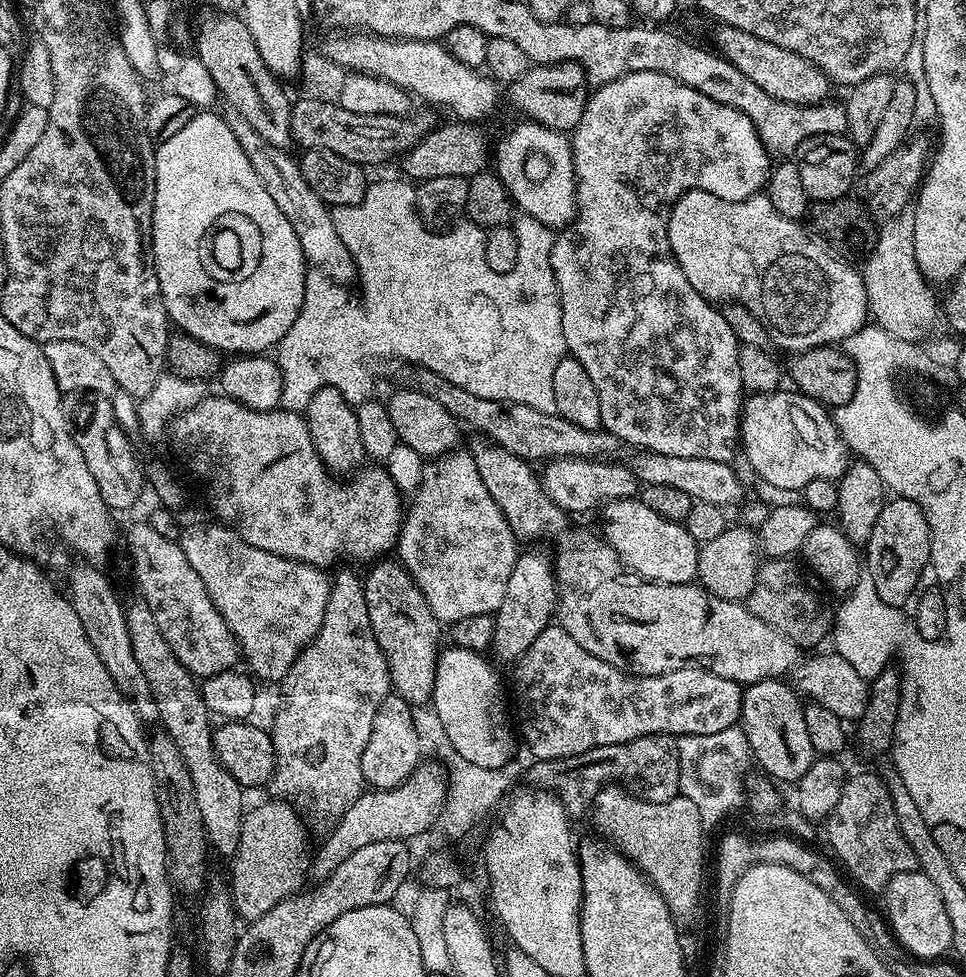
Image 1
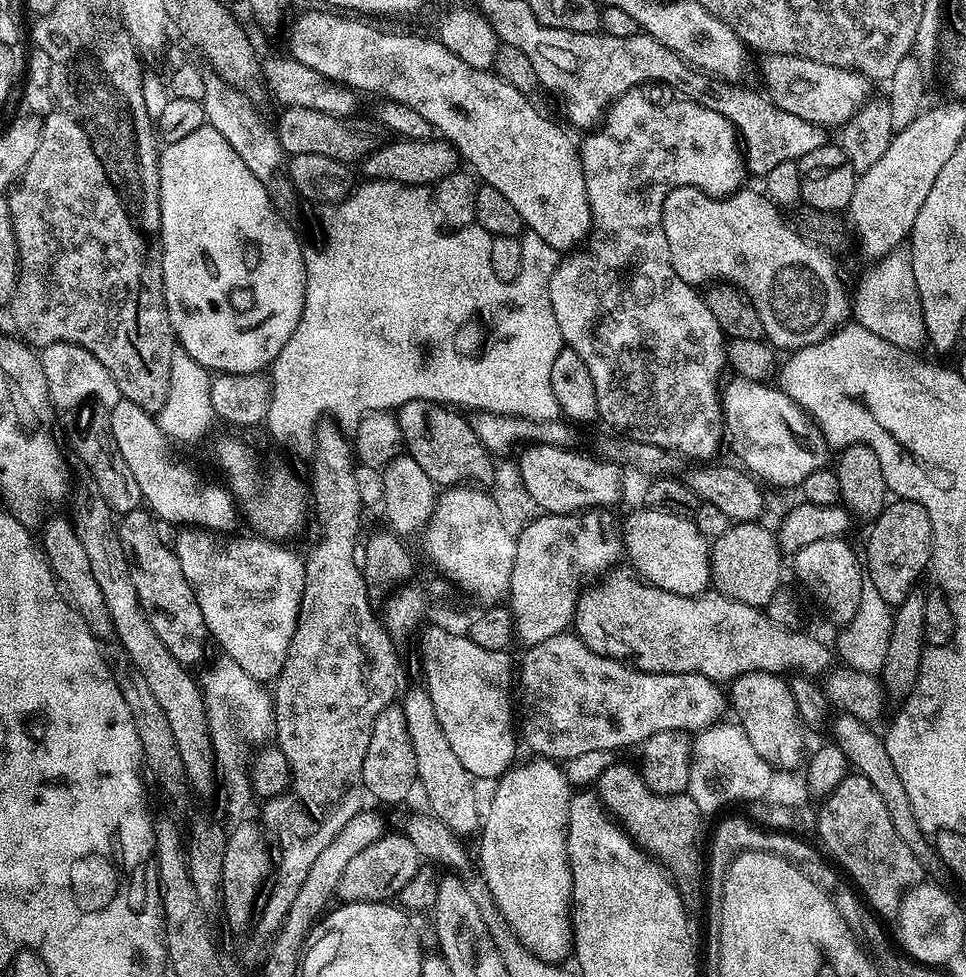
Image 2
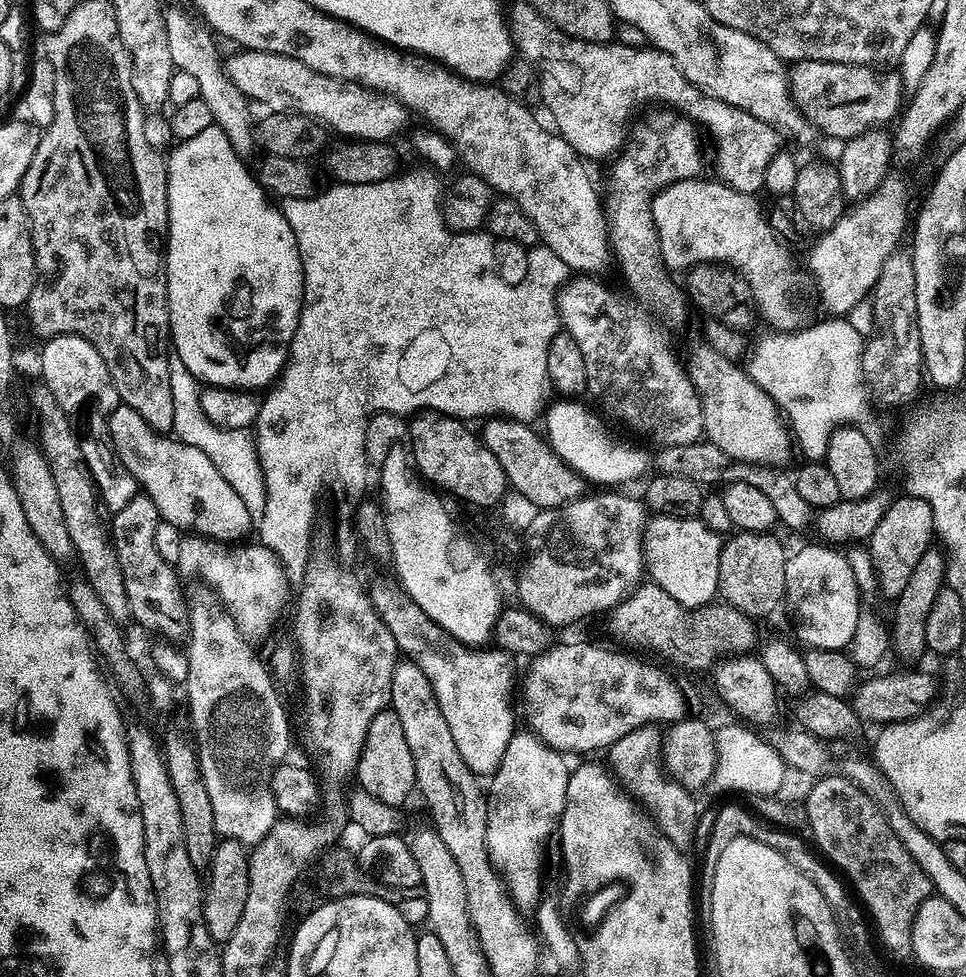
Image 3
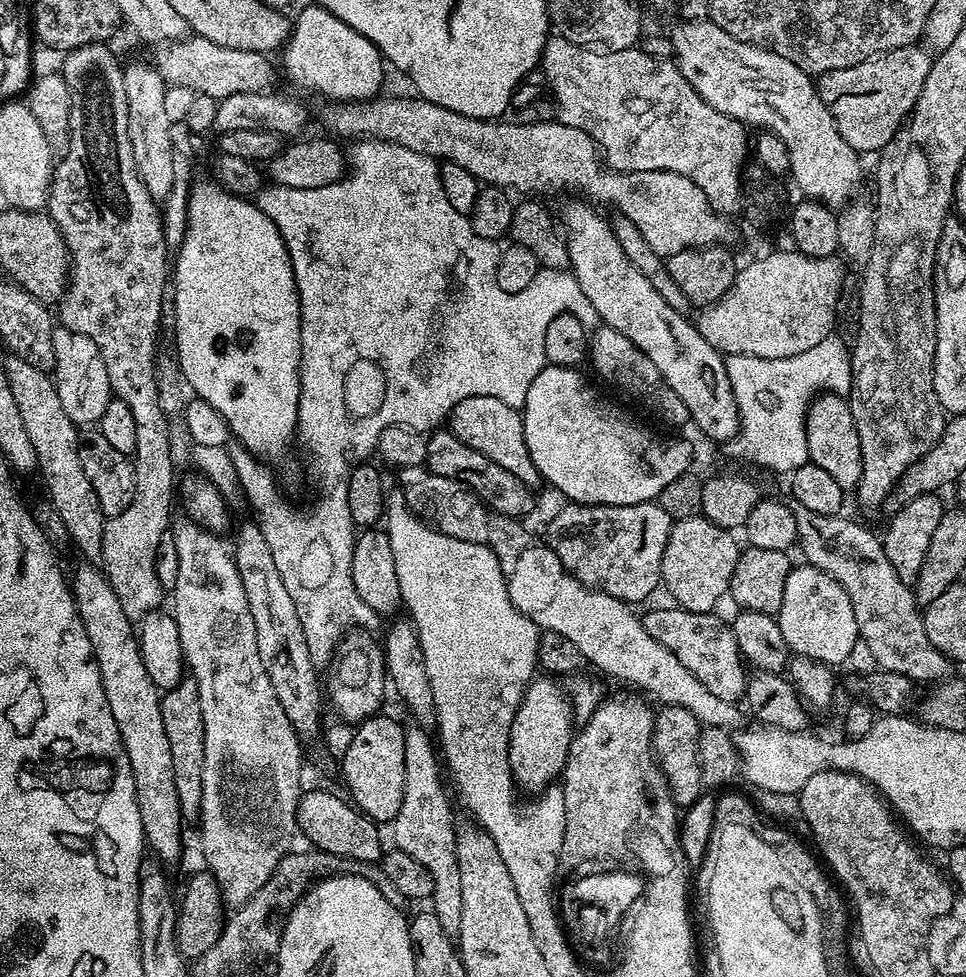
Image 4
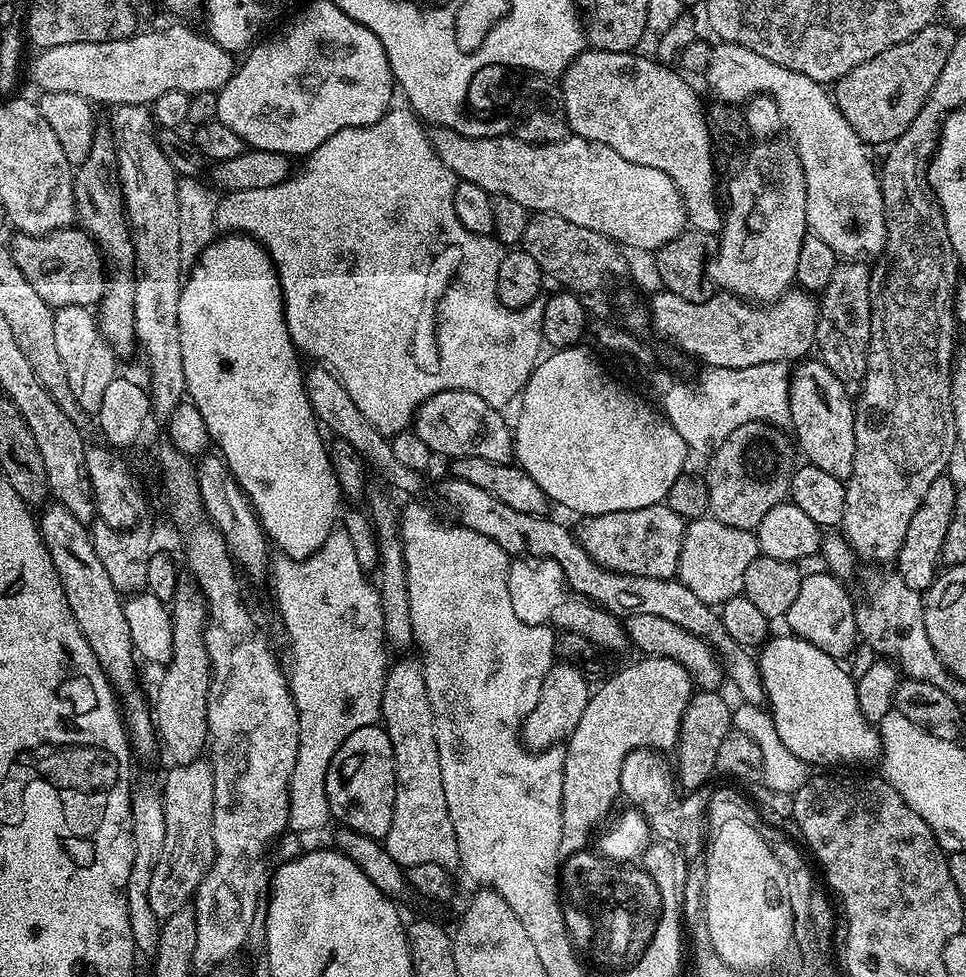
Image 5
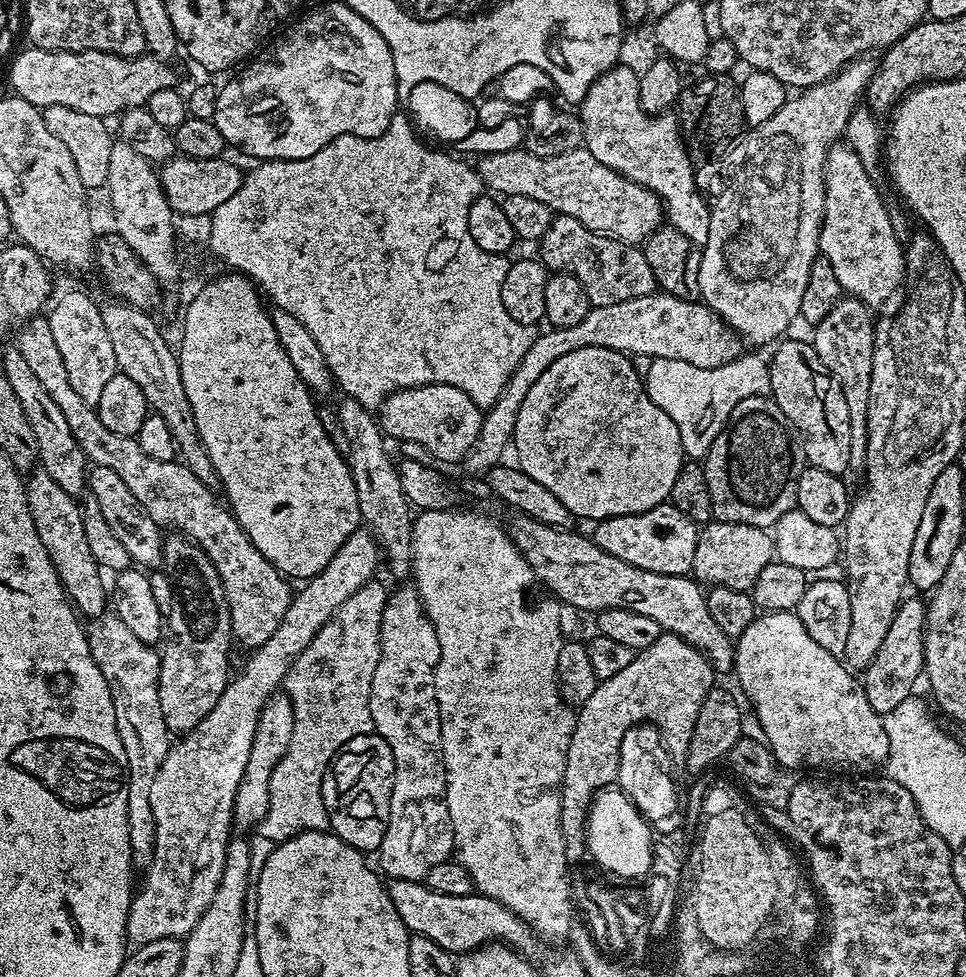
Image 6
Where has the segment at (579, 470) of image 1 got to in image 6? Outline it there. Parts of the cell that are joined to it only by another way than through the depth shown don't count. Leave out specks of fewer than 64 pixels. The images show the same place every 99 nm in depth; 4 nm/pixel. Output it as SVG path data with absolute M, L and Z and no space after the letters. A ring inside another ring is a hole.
M427 384L417 388L398 388L384 399L378 409L378 423L385 437L396 442L418 442L426 446L433 461L463 461L468 451L476 447L482 430L484 412L458 386Z

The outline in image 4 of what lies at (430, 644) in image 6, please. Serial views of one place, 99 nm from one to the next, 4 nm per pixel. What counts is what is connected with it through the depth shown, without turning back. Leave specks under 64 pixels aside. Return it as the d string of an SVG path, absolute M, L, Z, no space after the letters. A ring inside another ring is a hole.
M409 727L404 733L402 810L398 810L390 828L396 839L395 847L410 854L410 858L414 858L414 862L422 865L430 878L434 878L434 890L430 897L431 911L435 912L438 922L442 922L442 930L446 930L448 936L456 938L459 937L462 922L462 878L458 875L456 857L457 825L452 824L452 810L440 782L442 766L434 749L433 737L428 737L423 727L412 727L416 728Z

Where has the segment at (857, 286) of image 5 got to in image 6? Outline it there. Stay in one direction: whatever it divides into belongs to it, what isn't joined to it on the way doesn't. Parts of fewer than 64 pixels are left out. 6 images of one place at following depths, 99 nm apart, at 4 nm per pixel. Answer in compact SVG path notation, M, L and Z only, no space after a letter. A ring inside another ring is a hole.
M841 298L837 300L834 310L826 314L826 318L815 325L810 343L818 358L830 370L830 374L838 382L842 390L842 398L846 398L846 410L850 410L850 462L849 469L863 469L866 458L866 442L868 441L868 407L870 406L870 374L874 362L874 338L876 324L872 320L873 313L861 300Z

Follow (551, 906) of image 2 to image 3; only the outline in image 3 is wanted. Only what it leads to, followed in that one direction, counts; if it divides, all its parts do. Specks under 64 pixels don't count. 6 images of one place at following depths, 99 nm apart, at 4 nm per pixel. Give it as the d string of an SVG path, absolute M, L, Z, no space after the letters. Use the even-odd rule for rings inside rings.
M516 730L501 764L490 776L492 785L487 785L486 799L488 801L488 825L486 826L486 840L488 852L492 855L492 863L503 874L505 883L512 893L512 900L521 910L535 909L542 898L540 893L540 866L544 860L544 847L548 839L553 839L560 823L560 815L566 802L566 786L570 764L567 764L565 753L556 752L545 740L540 739L531 730Z

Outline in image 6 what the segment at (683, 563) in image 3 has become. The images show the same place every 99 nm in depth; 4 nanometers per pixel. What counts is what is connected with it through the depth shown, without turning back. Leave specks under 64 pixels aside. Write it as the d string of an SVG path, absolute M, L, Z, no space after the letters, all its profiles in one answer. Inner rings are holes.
M716 520L704 524L699 533L691 575L701 585L748 592L758 582L758 574L773 563L772 537L763 528Z

